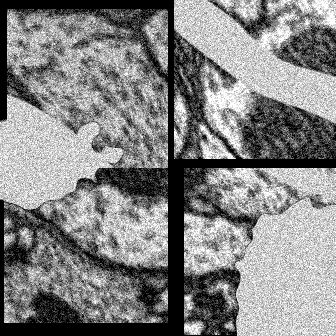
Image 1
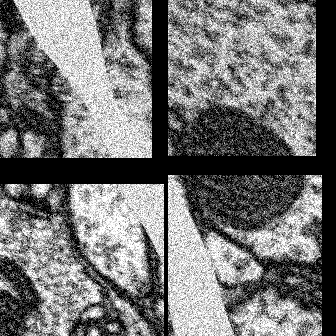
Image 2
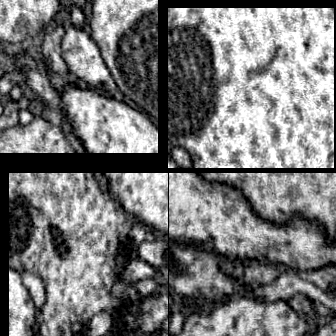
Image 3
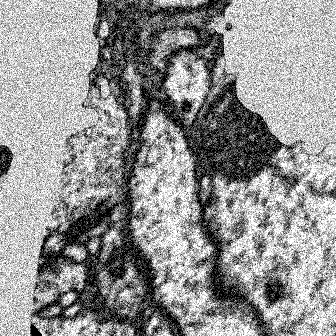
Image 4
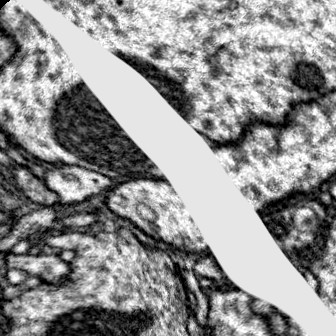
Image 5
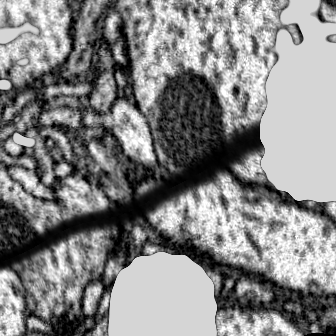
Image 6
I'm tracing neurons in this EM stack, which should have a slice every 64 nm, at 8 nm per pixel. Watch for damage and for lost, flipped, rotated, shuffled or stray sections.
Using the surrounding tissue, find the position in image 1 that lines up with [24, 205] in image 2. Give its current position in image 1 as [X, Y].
[157, 315]

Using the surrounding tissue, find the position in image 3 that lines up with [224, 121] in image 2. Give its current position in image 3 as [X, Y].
[207, 114]

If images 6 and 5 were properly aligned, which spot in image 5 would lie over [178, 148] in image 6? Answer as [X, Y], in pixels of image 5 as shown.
[115, 156]

